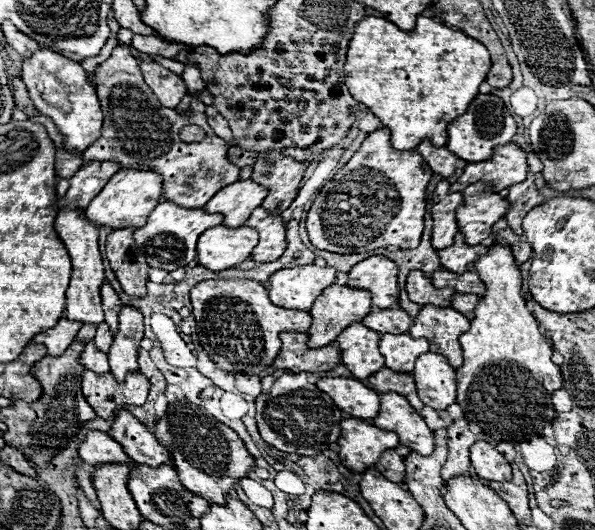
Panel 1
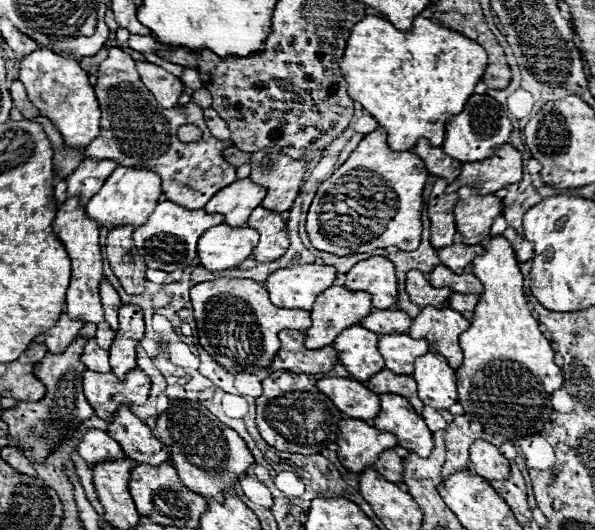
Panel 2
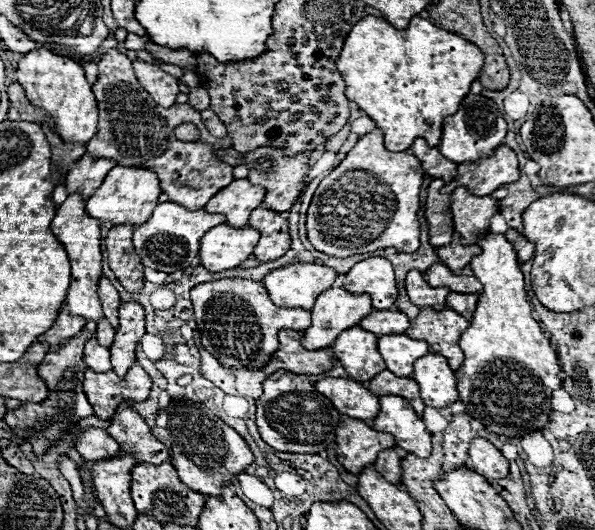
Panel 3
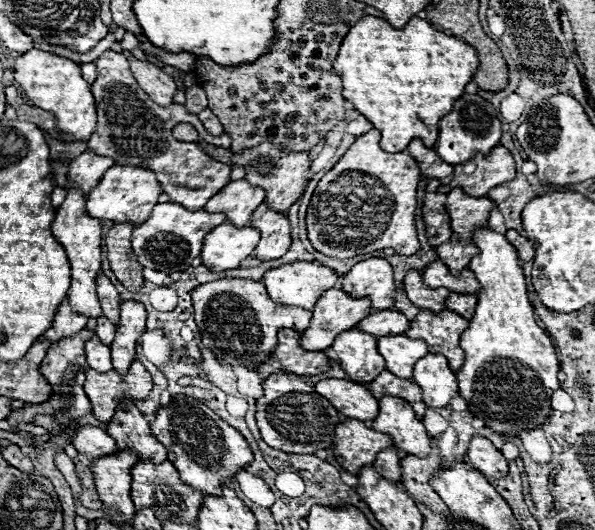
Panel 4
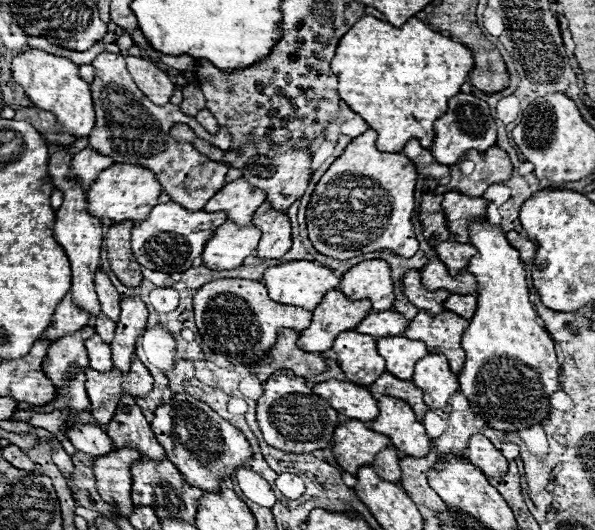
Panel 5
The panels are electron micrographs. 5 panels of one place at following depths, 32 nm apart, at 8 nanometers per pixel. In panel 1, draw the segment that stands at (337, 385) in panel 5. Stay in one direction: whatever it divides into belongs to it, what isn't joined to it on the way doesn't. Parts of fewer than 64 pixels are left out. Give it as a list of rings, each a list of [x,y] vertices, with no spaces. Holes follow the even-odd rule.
[[[320,378],[316,386],[326,392],[334,404],[352,418],[376,418],[380,410],[380,396],[368,390],[362,382],[352,378]]]

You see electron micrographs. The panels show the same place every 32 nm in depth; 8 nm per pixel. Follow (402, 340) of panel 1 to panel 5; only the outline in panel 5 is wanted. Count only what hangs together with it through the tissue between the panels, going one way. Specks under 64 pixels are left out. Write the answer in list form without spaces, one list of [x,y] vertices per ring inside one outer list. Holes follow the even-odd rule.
[[[404,336],[380,338],[376,344],[378,354],[386,360],[386,370],[400,380],[412,380],[414,364],[428,354],[424,342],[410,340]]]

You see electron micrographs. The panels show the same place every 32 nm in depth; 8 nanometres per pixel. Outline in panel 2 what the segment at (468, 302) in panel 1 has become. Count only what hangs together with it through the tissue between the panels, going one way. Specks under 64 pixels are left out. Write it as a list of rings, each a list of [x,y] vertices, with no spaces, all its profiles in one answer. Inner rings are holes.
[[[454,292],[454,294],[448,298],[448,306],[450,306],[452,310],[460,312],[466,320],[472,320],[476,302],[478,302],[478,296],[476,296],[476,294],[458,294],[458,292]]]

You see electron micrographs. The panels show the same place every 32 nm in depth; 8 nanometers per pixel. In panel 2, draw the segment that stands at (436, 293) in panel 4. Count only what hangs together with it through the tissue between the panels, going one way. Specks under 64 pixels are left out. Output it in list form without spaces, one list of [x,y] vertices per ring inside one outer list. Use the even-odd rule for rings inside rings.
[[[412,270],[406,276],[406,292],[414,304],[420,308],[434,306],[434,308],[446,308],[448,296],[452,294],[448,288],[432,288],[430,282],[426,280],[424,272]]]

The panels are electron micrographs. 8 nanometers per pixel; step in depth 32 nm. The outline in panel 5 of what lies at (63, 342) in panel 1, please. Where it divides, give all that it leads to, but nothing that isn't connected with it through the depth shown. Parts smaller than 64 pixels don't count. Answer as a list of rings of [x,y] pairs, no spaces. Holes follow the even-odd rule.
[[[68,292],[64,296],[64,300],[58,304],[58,308],[54,312],[54,318],[52,318],[52,324],[42,334],[42,338],[56,340],[56,338],[62,338],[66,334],[72,334],[72,332],[80,330],[86,324],[88,324],[88,314],[72,304],[72,294]]]

